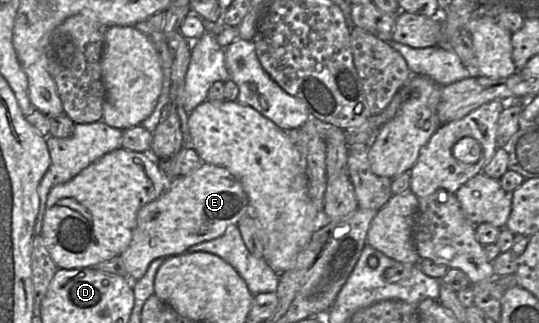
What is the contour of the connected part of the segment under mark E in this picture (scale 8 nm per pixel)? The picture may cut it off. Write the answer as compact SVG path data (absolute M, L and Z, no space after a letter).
M202 163L191 174L174 178L159 198L143 206L138 213L130 245L120 255L127 278L136 282L144 276L153 260L181 255L193 245L221 236L228 226L237 225L240 218L248 212L249 202L241 183L222 166Z

